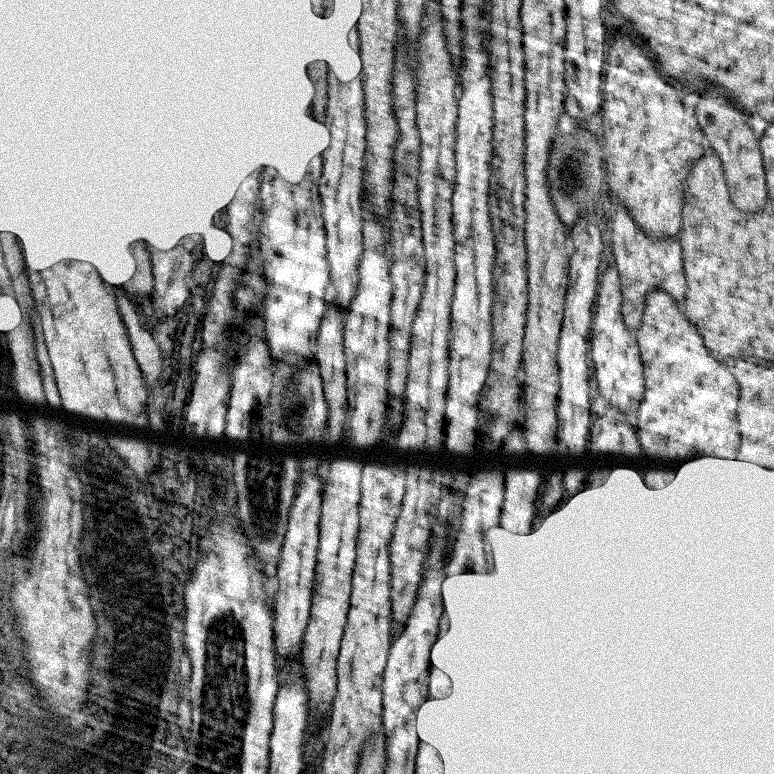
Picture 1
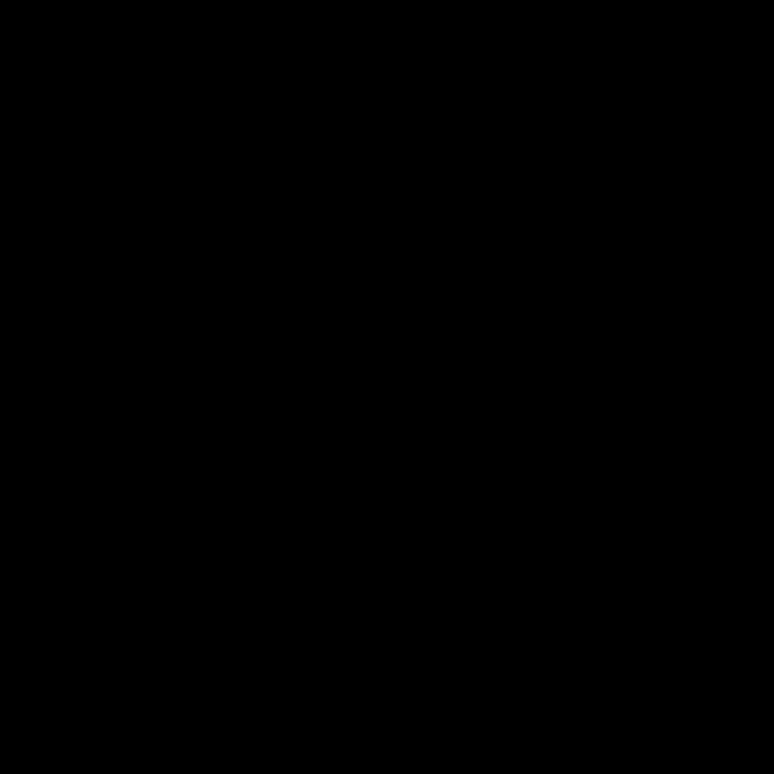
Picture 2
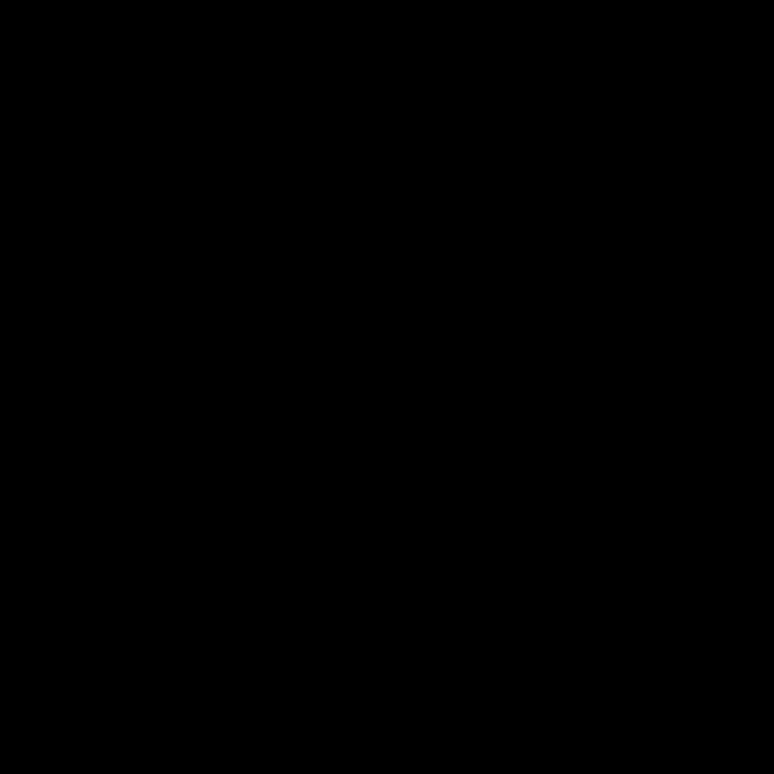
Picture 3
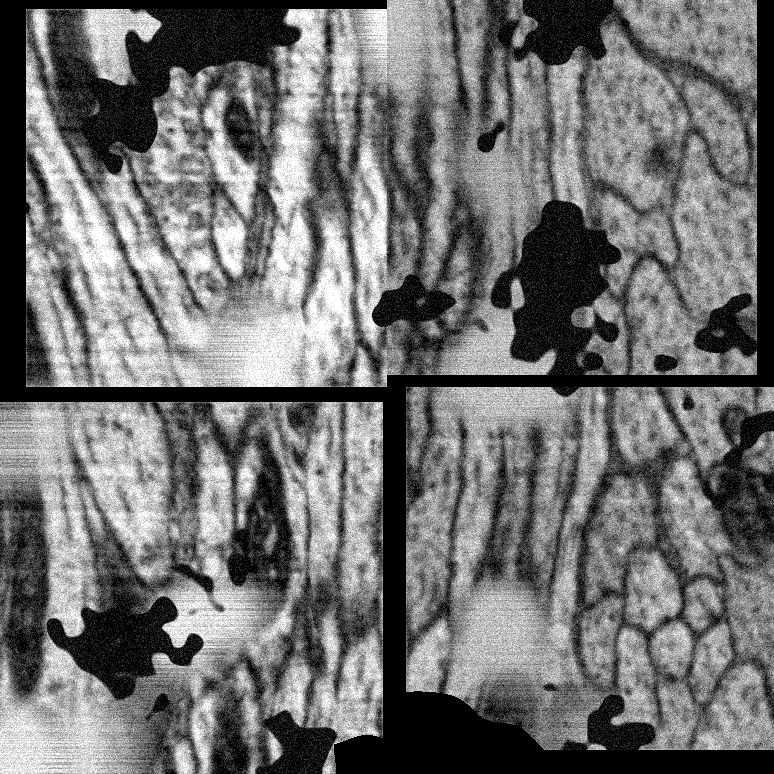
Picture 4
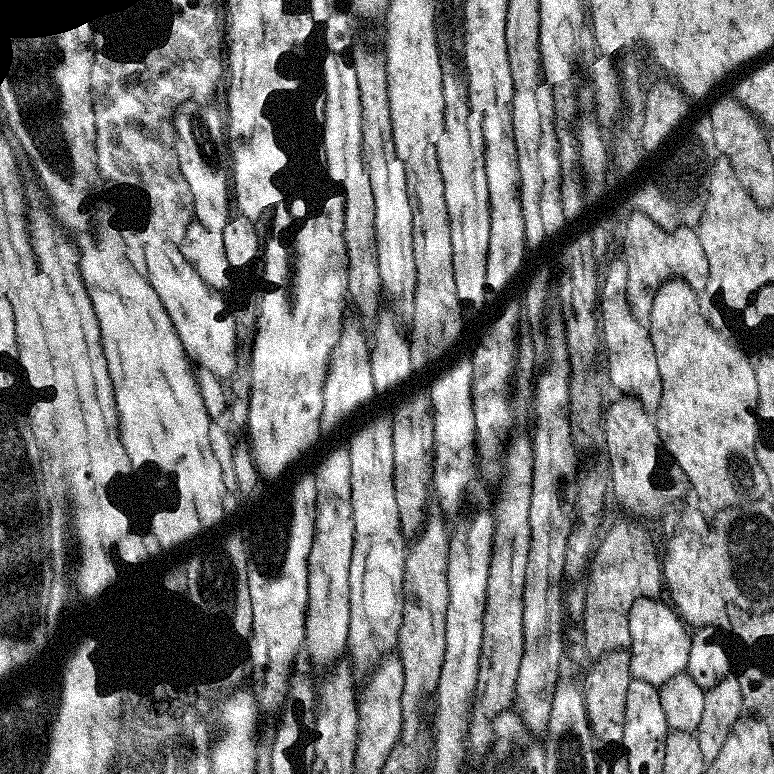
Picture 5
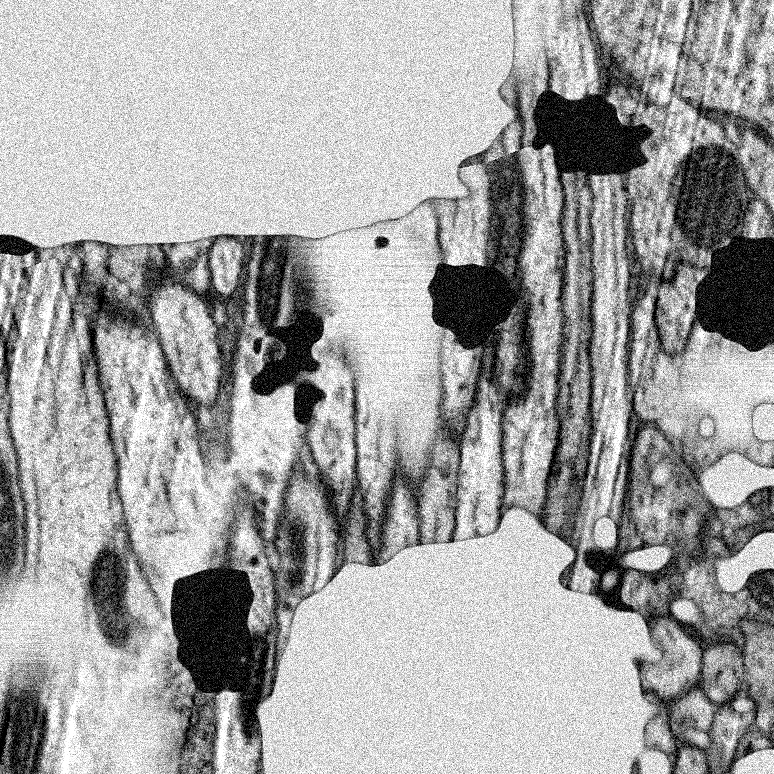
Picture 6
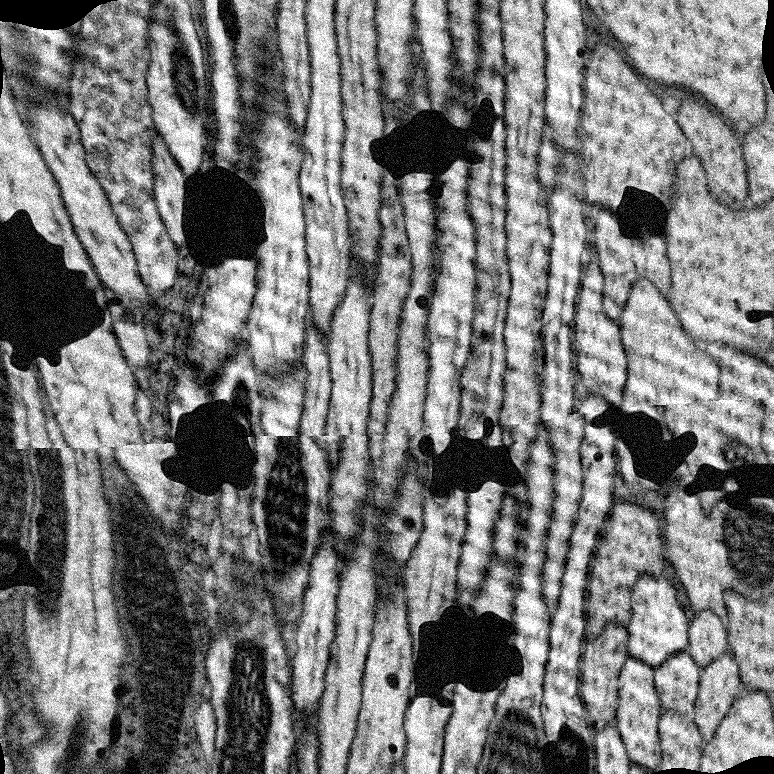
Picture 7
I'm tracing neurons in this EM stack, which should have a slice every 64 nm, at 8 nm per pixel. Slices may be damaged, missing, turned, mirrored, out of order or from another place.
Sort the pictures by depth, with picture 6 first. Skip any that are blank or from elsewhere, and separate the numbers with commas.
6, 5, 4, 7, 1

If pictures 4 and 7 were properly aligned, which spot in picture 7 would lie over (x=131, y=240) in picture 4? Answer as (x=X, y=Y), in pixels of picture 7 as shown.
(x=80, y=214)

